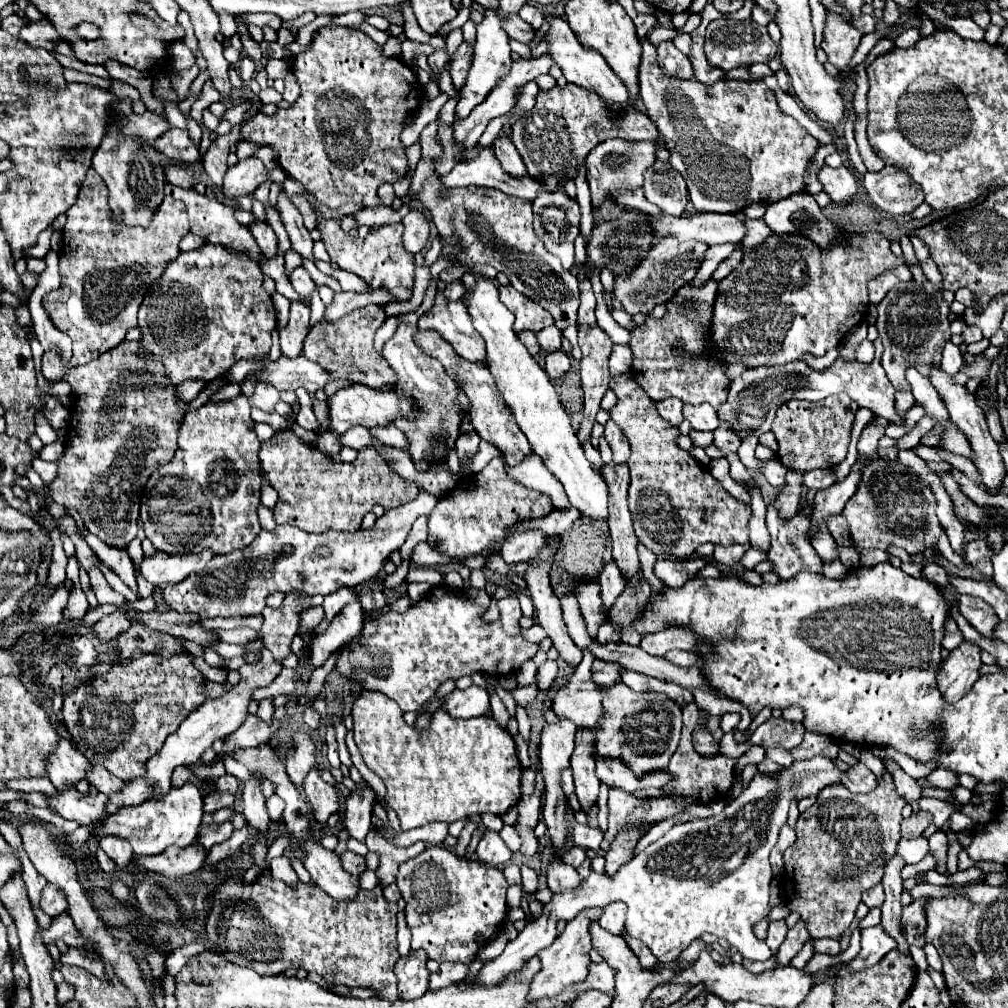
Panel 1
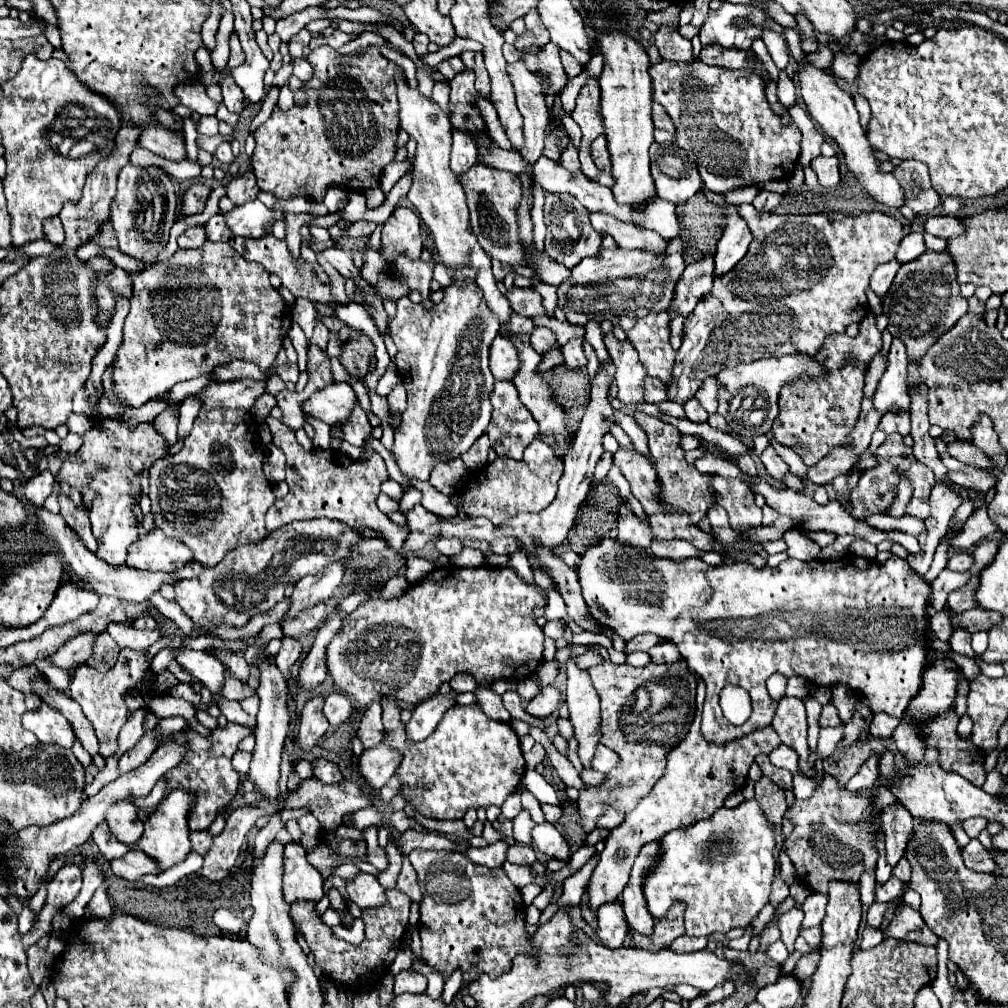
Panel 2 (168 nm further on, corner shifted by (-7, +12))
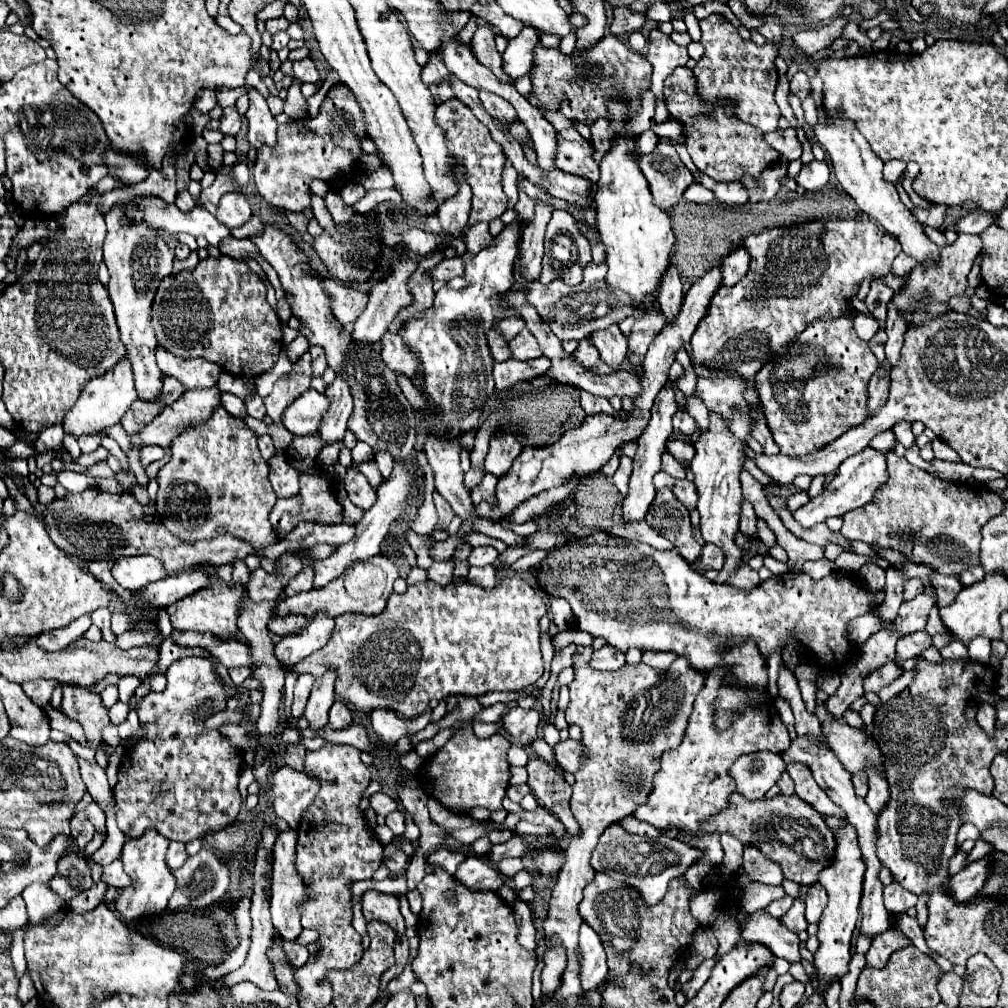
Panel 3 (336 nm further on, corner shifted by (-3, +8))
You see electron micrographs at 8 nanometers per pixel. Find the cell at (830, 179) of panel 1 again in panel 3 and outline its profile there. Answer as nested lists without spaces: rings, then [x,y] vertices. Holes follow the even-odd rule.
[[[812,161],[808,165],[802,167],[800,175],[796,177],[796,183],[802,185],[806,191],[820,191],[828,185],[828,177],[830,177],[830,169],[826,165],[826,161]]]

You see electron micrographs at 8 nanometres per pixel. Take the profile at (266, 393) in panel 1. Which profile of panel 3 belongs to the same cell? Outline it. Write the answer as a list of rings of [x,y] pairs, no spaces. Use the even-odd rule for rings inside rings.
[[[218,387],[212,389],[194,389],[194,391],[184,391],[180,395],[180,399],[176,399],[172,405],[164,407],[164,411],[152,421],[148,423],[138,435],[132,435],[132,445],[136,447],[144,447],[144,445],[160,445],[164,449],[170,449],[172,441],[186,431],[188,427],[196,427],[202,423],[208,423],[212,419],[212,413],[220,407],[220,397],[222,391]]]

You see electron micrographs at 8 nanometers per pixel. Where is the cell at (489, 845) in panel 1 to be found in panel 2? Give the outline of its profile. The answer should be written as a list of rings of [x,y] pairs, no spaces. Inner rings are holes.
[[[498,841],[498,843],[492,843],[484,849],[476,849],[476,847],[470,847],[466,851],[468,859],[474,863],[474,865],[484,865],[488,869],[496,869],[496,867],[502,867],[504,861],[506,861],[506,849],[508,845],[504,841]]]

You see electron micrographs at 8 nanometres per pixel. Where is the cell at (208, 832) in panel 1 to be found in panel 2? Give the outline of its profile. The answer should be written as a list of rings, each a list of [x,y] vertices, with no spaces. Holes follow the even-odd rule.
[[[208,831],[190,833],[190,841],[192,841],[192,851],[196,851],[198,855],[204,855],[212,845],[212,837],[208,835]]]

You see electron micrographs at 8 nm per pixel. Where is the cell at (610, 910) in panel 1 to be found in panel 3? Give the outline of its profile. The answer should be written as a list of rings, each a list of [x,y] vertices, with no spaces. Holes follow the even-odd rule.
[[[582,923],[580,927],[580,967],[584,991],[598,987],[608,975],[606,949],[598,933],[588,923]]]

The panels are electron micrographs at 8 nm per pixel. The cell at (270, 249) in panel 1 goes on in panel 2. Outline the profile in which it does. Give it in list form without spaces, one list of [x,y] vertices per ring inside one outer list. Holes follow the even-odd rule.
[[[254,199],[246,205],[234,207],[230,213],[224,213],[224,219],[238,237],[264,237],[264,225],[274,219],[274,213]]]

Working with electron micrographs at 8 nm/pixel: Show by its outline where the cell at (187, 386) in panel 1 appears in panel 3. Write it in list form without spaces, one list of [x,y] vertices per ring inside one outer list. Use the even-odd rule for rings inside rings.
[[[150,445],[150,447],[144,447],[142,449],[142,455],[140,455],[140,461],[142,461],[142,467],[148,467],[152,461],[158,461],[164,457],[164,449],[160,449],[158,445]]]

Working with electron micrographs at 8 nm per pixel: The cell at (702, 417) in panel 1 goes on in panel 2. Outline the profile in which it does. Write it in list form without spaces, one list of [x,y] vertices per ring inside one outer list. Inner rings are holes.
[[[696,397],[684,403],[684,413],[686,413],[686,419],[690,419],[694,423],[706,423],[708,421],[708,413],[704,411],[704,407],[700,405],[700,401]]]

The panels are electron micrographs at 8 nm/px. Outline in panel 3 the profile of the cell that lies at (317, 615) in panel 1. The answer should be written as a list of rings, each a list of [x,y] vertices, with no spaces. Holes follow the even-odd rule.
[[[276,617],[276,621],[270,621],[270,631],[284,637],[284,635],[296,635],[300,633],[306,625],[310,623],[310,619],[306,617]]]

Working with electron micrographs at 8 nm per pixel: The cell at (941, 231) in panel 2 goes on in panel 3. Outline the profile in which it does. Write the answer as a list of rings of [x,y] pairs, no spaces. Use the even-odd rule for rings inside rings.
[[[978,211],[978,213],[970,213],[968,217],[962,217],[956,225],[956,231],[958,233],[982,233],[990,223],[992,223],[992,213]]]

